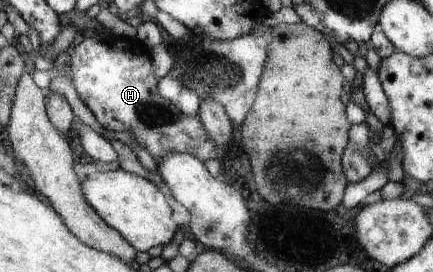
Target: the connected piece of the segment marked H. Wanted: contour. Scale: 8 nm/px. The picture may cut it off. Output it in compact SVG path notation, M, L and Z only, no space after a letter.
M85 34L71 48L71 57L69 78L104 129L130 132L156 162L162 162L172 152L188 153L203 162L218 160L219 149L200 116L186 116L160 96L160 80L154 74L151 51L140 40L118 35L103 41Z

